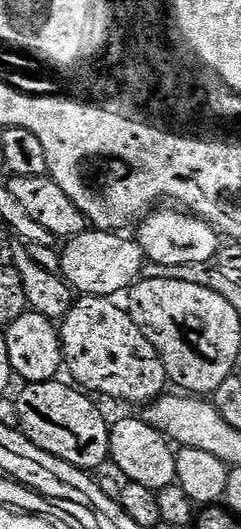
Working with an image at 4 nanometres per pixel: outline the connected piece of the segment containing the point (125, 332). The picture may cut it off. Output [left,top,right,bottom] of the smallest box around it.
[58,295,169,405]

